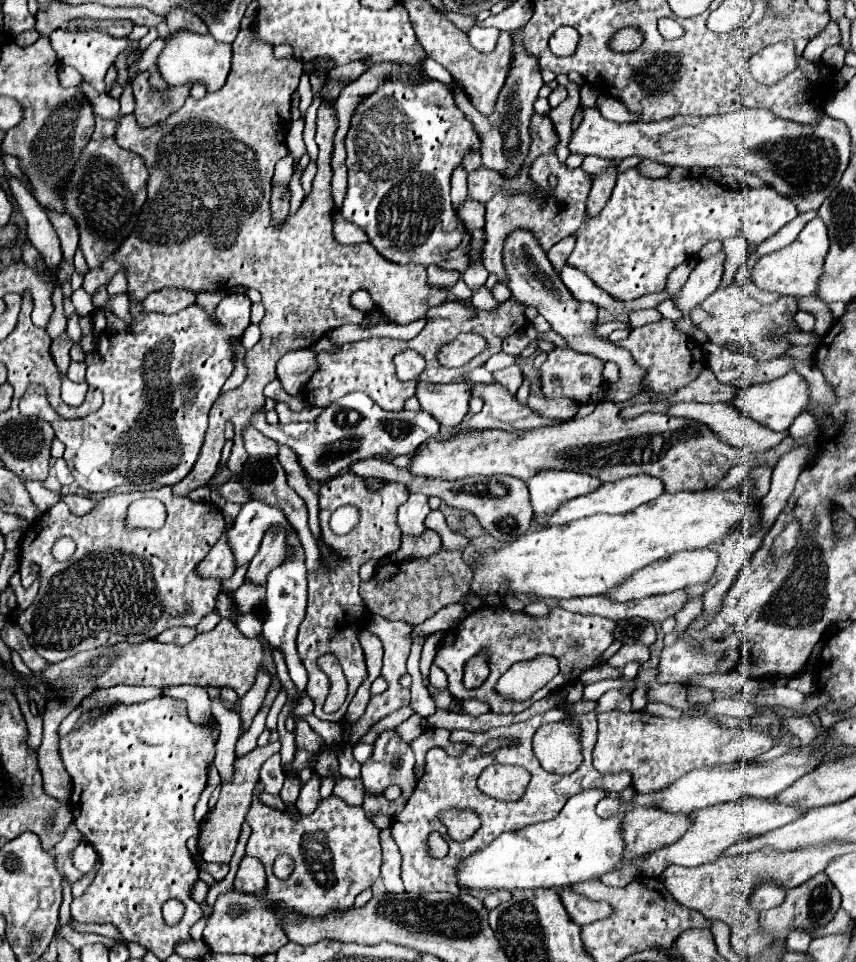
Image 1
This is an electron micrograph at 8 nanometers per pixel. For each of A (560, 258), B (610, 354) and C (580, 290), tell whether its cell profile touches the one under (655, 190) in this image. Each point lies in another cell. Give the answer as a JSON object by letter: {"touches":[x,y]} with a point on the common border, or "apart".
{"A":{"touches":[562,239]},"B":{"touches":[503,246]},"C":{"touches":[606,291]}}

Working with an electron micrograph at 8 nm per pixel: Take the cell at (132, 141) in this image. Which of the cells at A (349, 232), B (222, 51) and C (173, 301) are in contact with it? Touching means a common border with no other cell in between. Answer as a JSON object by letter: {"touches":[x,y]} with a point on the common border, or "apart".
{"A":{"touches":[339,240]},"B":{"touches":[228,73]},"C":{"touches":[173,287]}}

